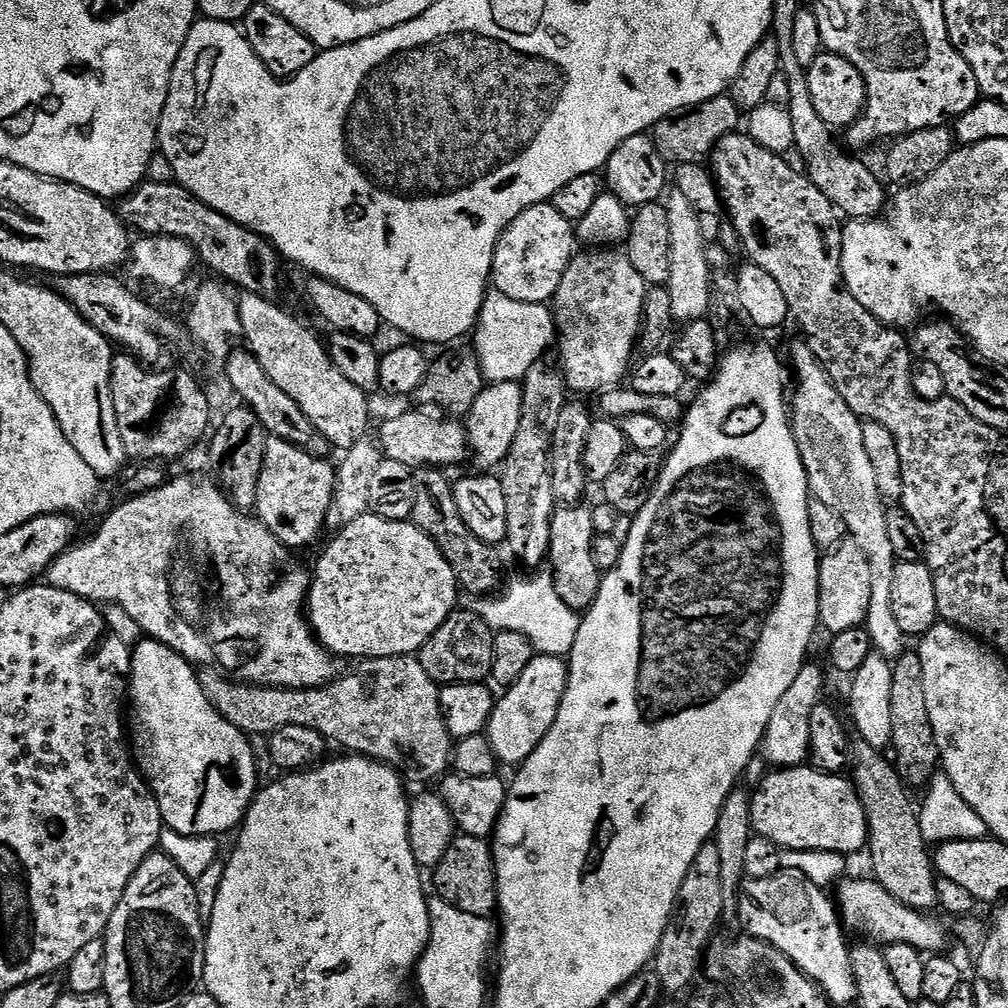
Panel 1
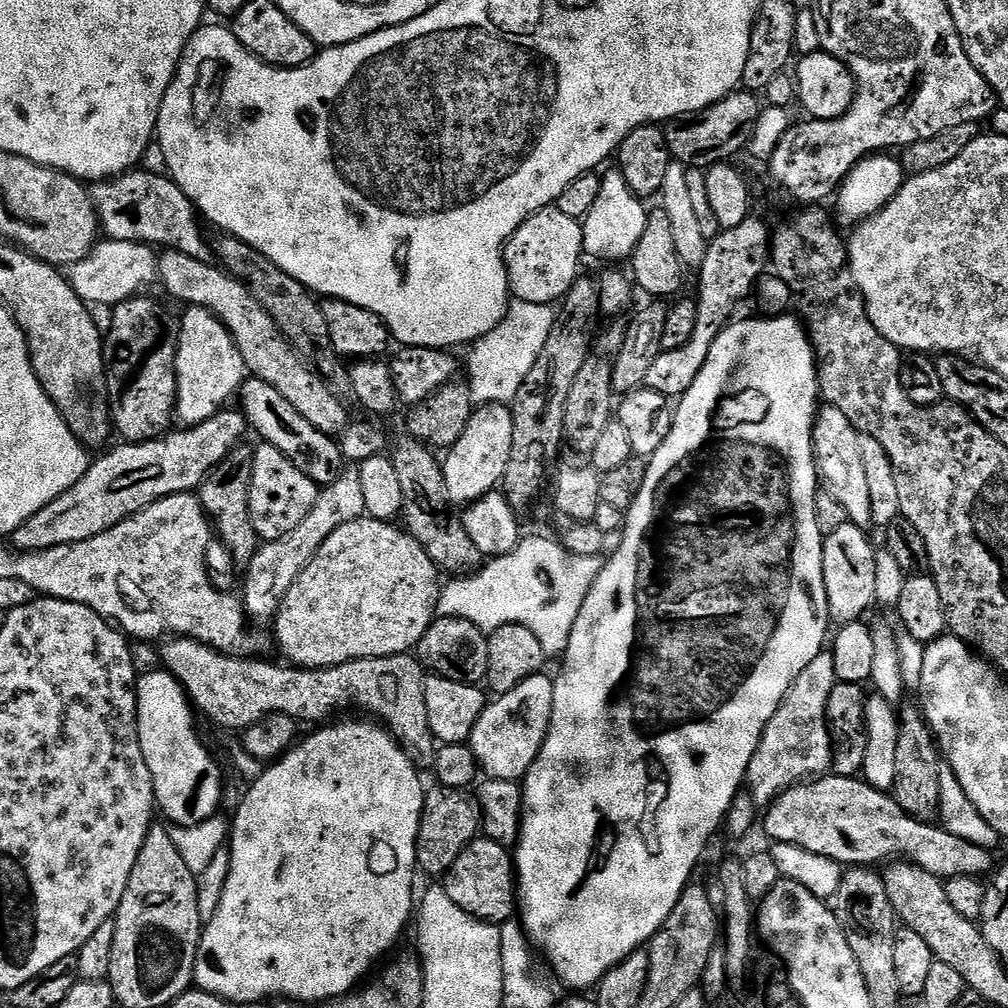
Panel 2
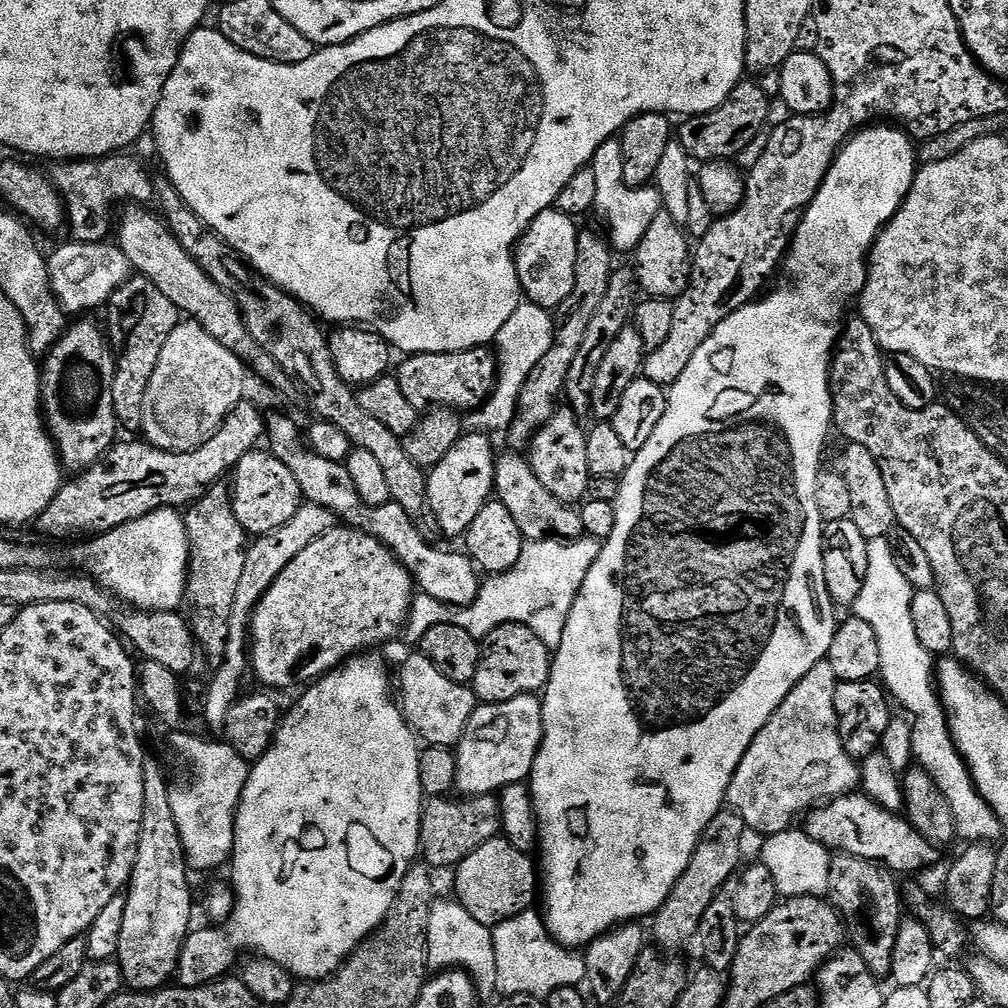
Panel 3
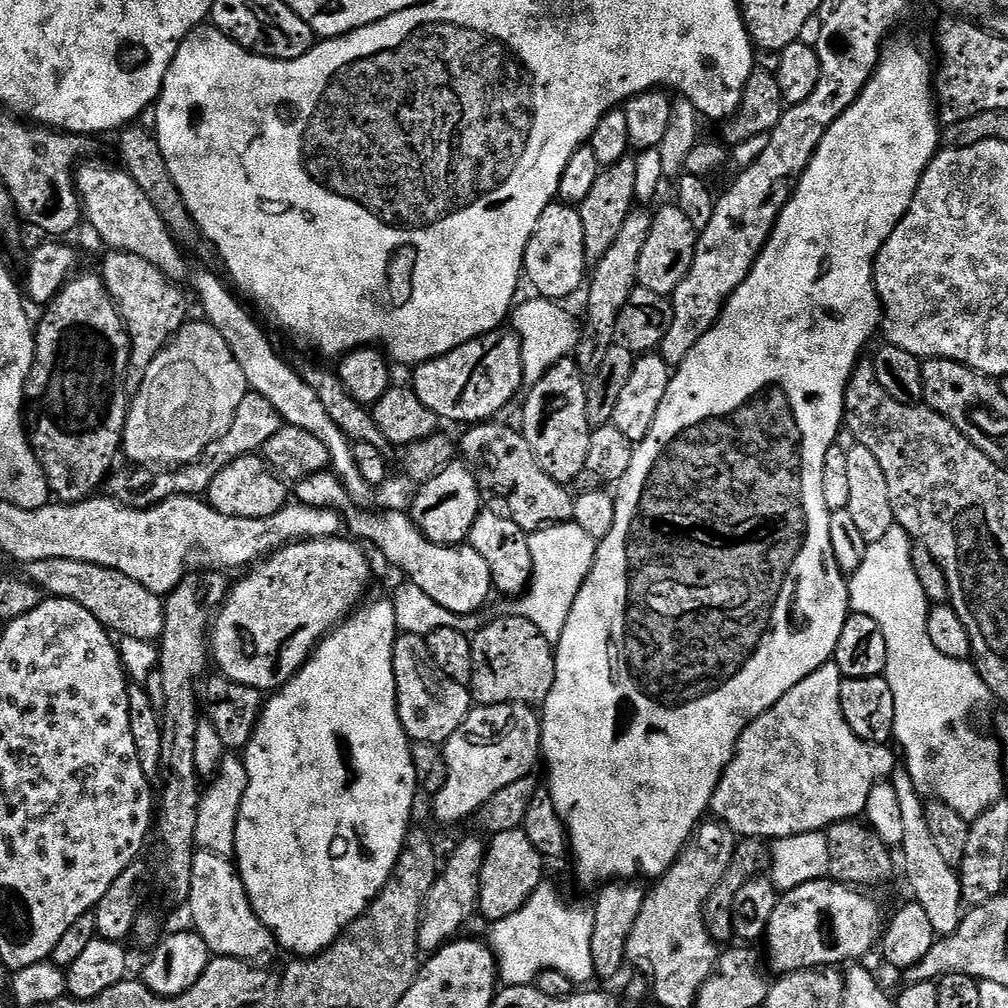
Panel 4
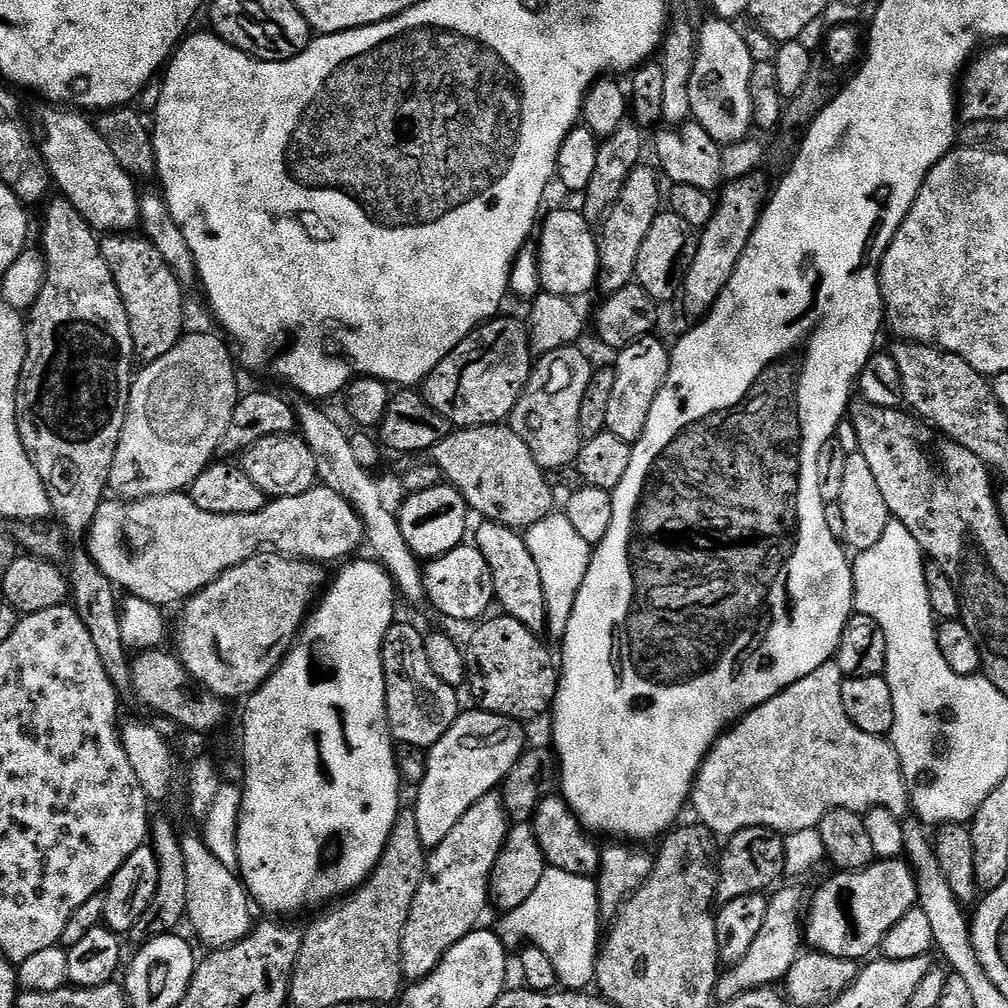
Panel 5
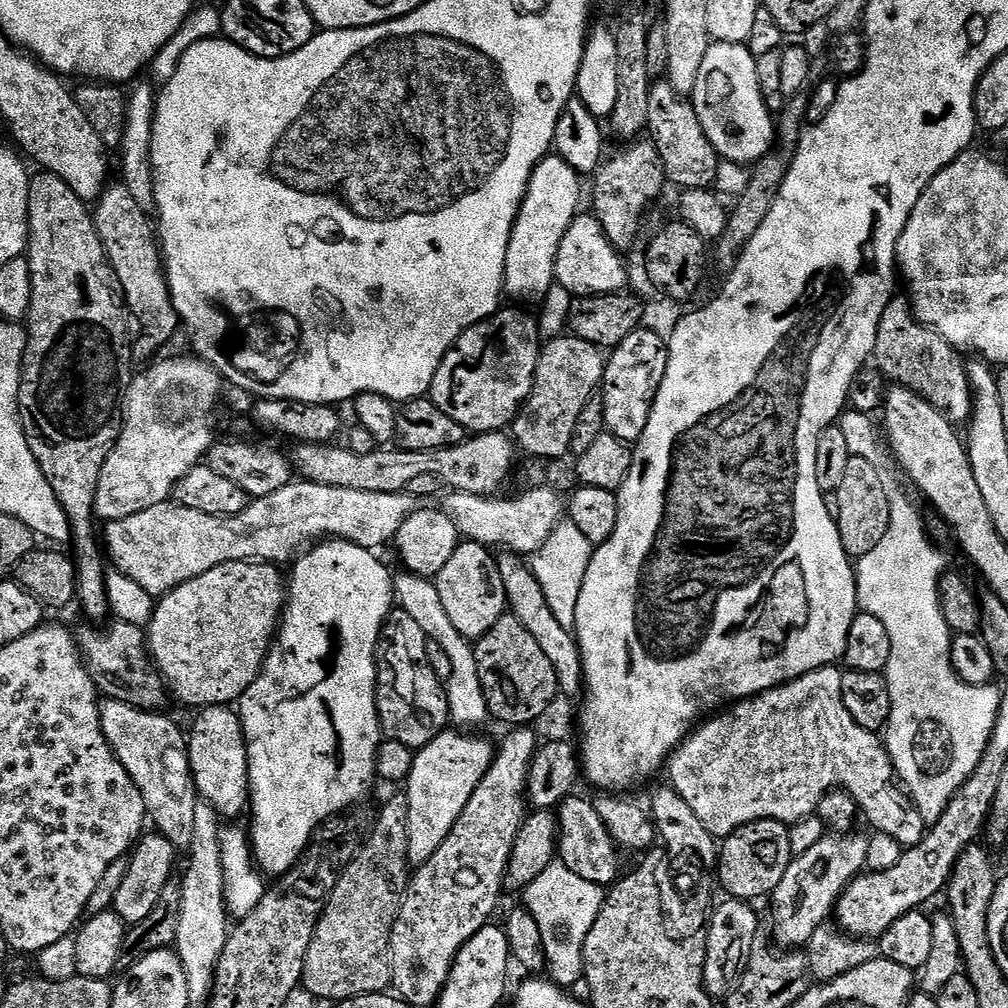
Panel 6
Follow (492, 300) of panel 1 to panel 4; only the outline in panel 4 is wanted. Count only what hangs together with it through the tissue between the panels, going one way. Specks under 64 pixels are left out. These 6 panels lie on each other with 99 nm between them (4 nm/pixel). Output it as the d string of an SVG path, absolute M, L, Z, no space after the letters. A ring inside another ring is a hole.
M537 296L531 299L521 301L510 316L511 327L520 340L523 378L527 387L536 385L558 361L573 355L582 339L579 321L561 303Z

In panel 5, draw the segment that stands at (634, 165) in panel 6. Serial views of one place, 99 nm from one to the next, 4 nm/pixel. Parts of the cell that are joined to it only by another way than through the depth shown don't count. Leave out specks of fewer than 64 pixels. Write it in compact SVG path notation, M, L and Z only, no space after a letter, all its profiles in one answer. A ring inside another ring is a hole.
M641 166L634 169L630 178L626 178L626 186L622 186L622 194L618 198L618 202L608 211L608 215L599 225L600 278L598 288L599 291L604 291L604 294L622 290L635 281L638 249L642 247L642 241L650 231L650 225L654 223L656 213L662 208L661 177L658 175L657 169L652 168Z

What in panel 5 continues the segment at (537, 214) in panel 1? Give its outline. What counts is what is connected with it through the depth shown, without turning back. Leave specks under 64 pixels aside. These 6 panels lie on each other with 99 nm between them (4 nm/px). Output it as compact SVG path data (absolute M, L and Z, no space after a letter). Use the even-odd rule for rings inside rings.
M556 208L548 217L546 216L543 217L542 225L538 230L541 289L550 295L567 298L584 296L591 288L597 287L600 278L600 246L597 233L593 225L584 217L583 211Z

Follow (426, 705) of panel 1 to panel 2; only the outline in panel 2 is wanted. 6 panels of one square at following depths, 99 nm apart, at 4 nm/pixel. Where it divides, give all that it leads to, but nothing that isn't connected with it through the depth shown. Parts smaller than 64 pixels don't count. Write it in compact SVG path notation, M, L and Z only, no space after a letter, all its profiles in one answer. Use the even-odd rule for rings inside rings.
M185 636L165 639L159 649L159 654L163 667L188 693L188 699L191 700L195 711L201 717L204 715L206 719L213 720L220 728L243 730L275 712L286 714L297 722L304 723L305 720L306 723L312 724L308 726L316 726L340 714L335 714L335 712L340 712L343 708L369 708L373 712L371 715L395 736L400 747L412 759L413 764L431 765L436 756L438 741L430 730L430 720L426 718L426 696L424 694L426 672L415 655L362 658L342 662L338 666L329 668L297 668L285 666L283 663L280 663L281 665L271 664L270 661L264 660L268 658L228 656L224 652L215 652L210 646Z

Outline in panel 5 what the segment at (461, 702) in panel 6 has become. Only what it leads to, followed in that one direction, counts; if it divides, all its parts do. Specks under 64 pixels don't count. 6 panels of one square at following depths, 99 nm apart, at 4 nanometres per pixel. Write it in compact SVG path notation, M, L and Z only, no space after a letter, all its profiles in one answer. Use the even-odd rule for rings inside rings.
M300 402L295 405L296 422L299 435L314 450L314 462L316 463L316 475L323 487L334 490L354 506L359 514L360 520L364 523L364 539L367 547L372 547L371 555L375 557L382 567L391 576L396 591L401 597L404 596L410 603L416 604L419 600L425 599L424 591L424 570L421 561L406 546L406 538L402 538L400 521L397 513L384 508L384 492L380 484L375 480L369 469L358 466L354 459L354 450L350 446L350 436L343 432L326 413L320 409L321 405L316 402Z

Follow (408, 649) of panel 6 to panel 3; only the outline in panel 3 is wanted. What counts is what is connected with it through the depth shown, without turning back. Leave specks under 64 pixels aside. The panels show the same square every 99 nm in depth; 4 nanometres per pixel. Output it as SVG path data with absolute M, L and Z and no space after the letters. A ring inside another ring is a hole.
M422 654L415 655L400 668L398 700L402 705L404 719L425 745L452 748L460 743L470 718L476 713L478 707L476 693L469 685L446 678L446 674L442 674L442 670L438 670L438 666L430 662L430 658Z

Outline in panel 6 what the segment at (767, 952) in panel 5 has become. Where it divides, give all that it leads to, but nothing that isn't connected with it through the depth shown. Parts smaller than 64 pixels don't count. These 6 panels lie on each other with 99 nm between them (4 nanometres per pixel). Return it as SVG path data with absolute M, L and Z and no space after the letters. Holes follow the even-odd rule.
M826 834L818 842L814 842L814 846L810 846L810 850L793 855L792 861L786 869L786 874L782 877L782 882L770 895L770 902L772 902L772 936L780 943L779 947L784 950L800 950L803 949L814 938L814 930L825 927L829 923L830 917L835 913L836 903L840 901L841 894L846 890L846 886L850 886L850 882L855 880L857 876L861 875L867 869L866 850L868 849L869 837L856 836L857 834Z

